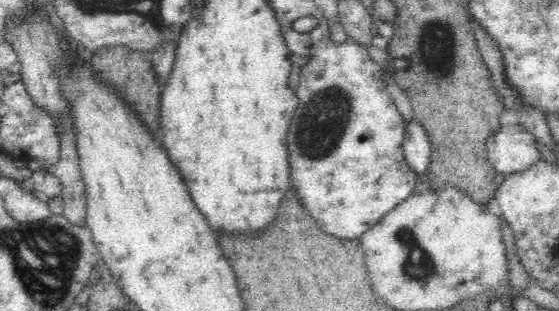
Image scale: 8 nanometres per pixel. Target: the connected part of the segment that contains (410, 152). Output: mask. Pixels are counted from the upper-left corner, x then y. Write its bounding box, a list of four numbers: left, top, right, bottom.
[403,120,431,177]

